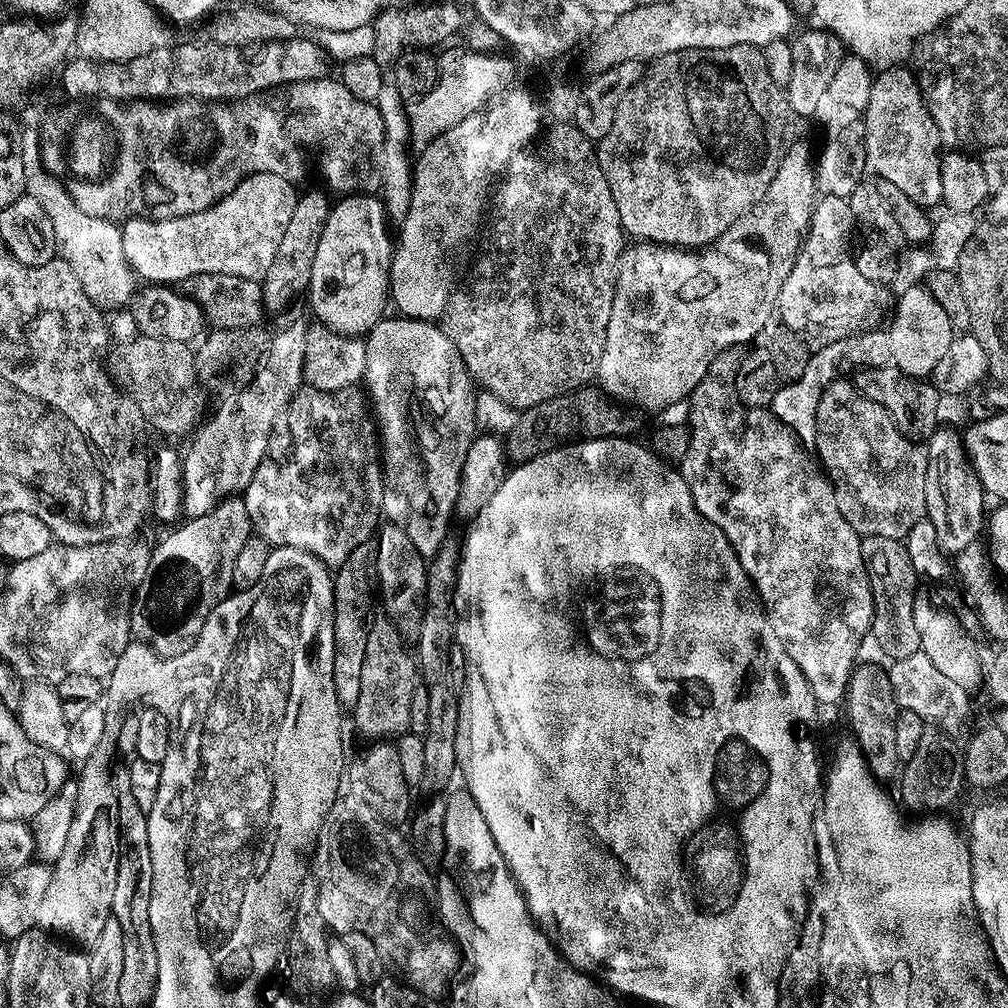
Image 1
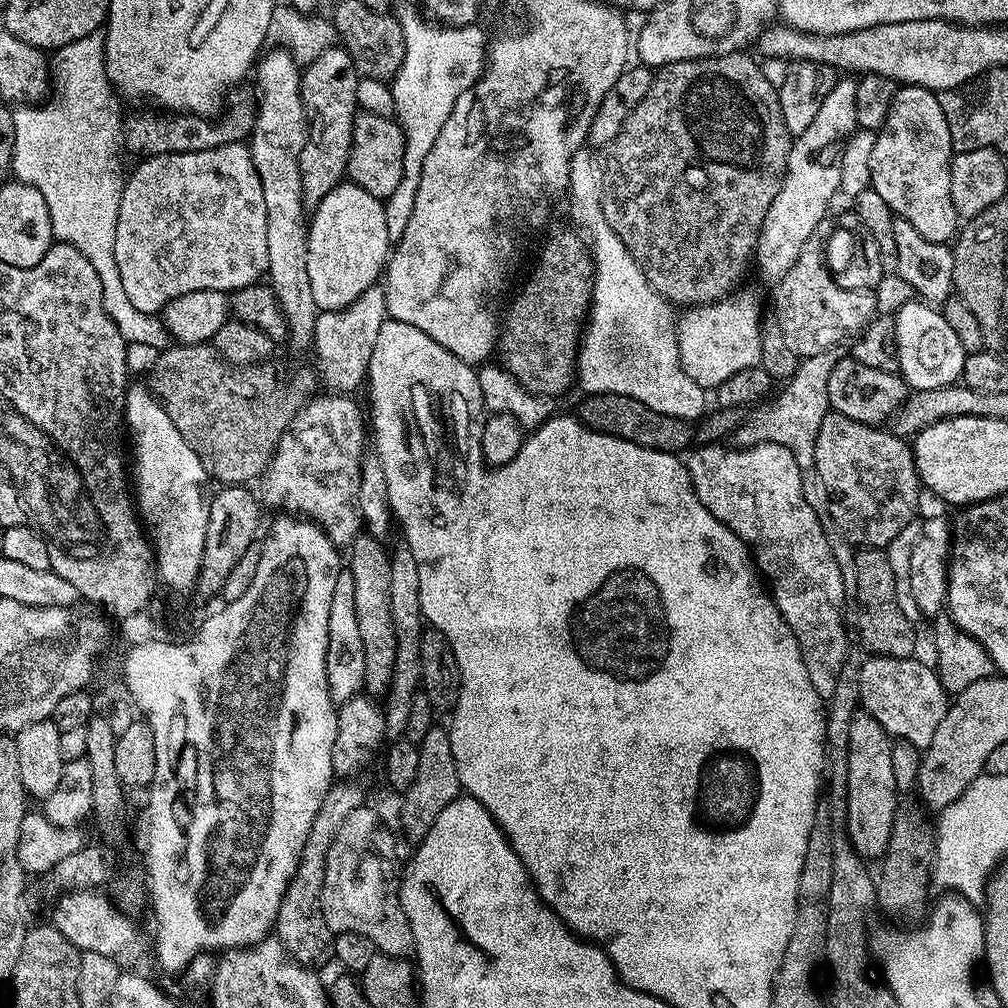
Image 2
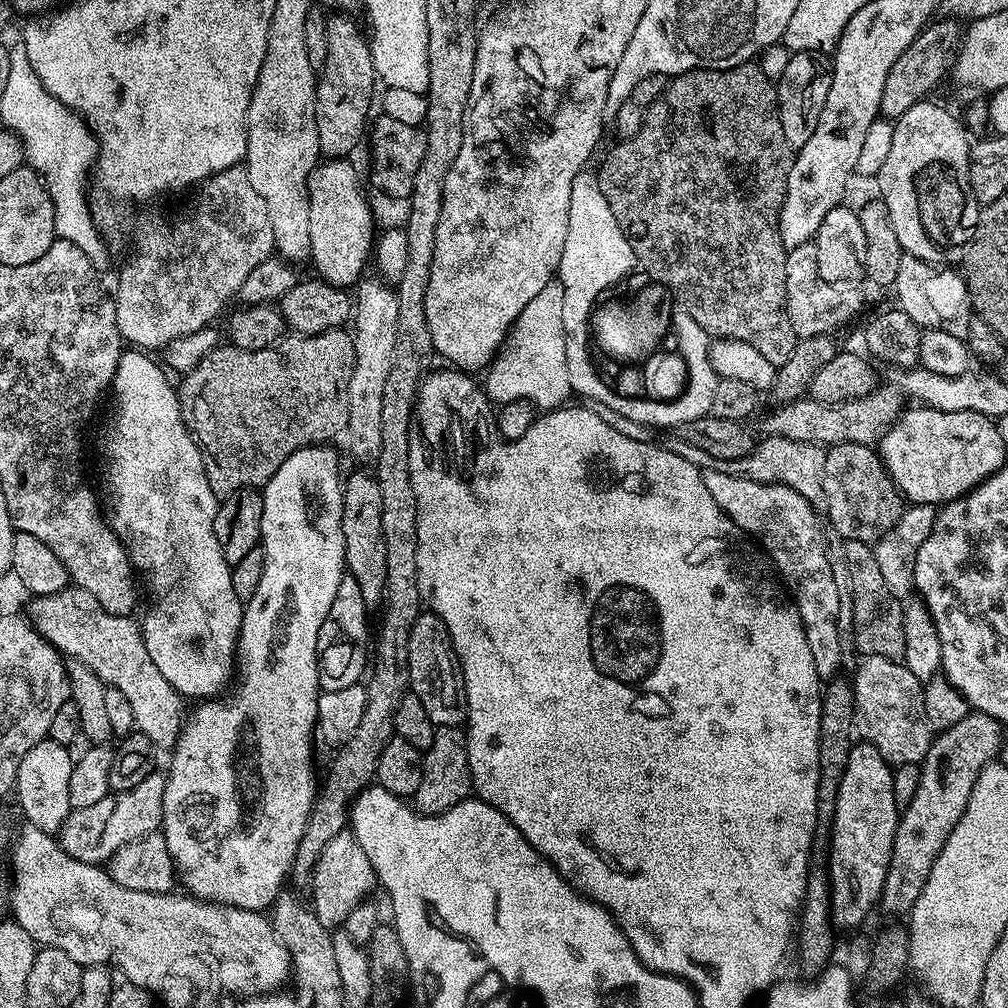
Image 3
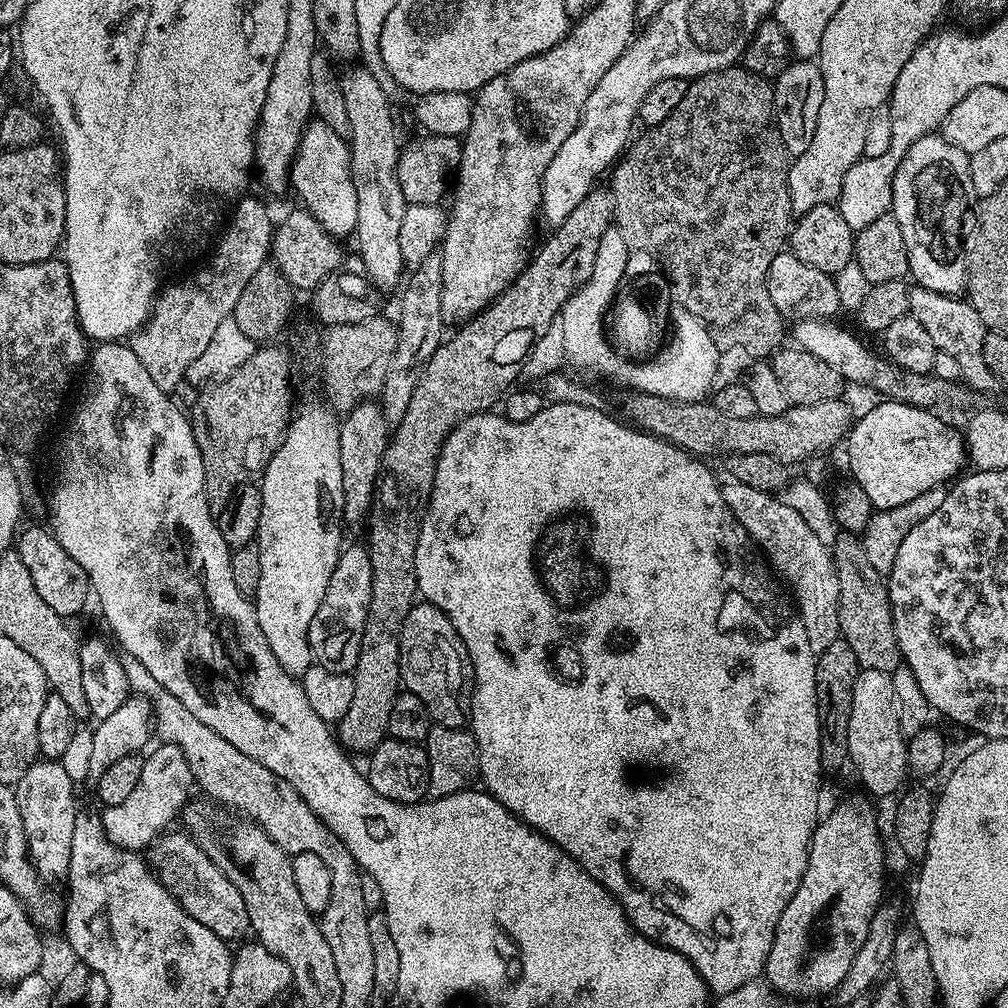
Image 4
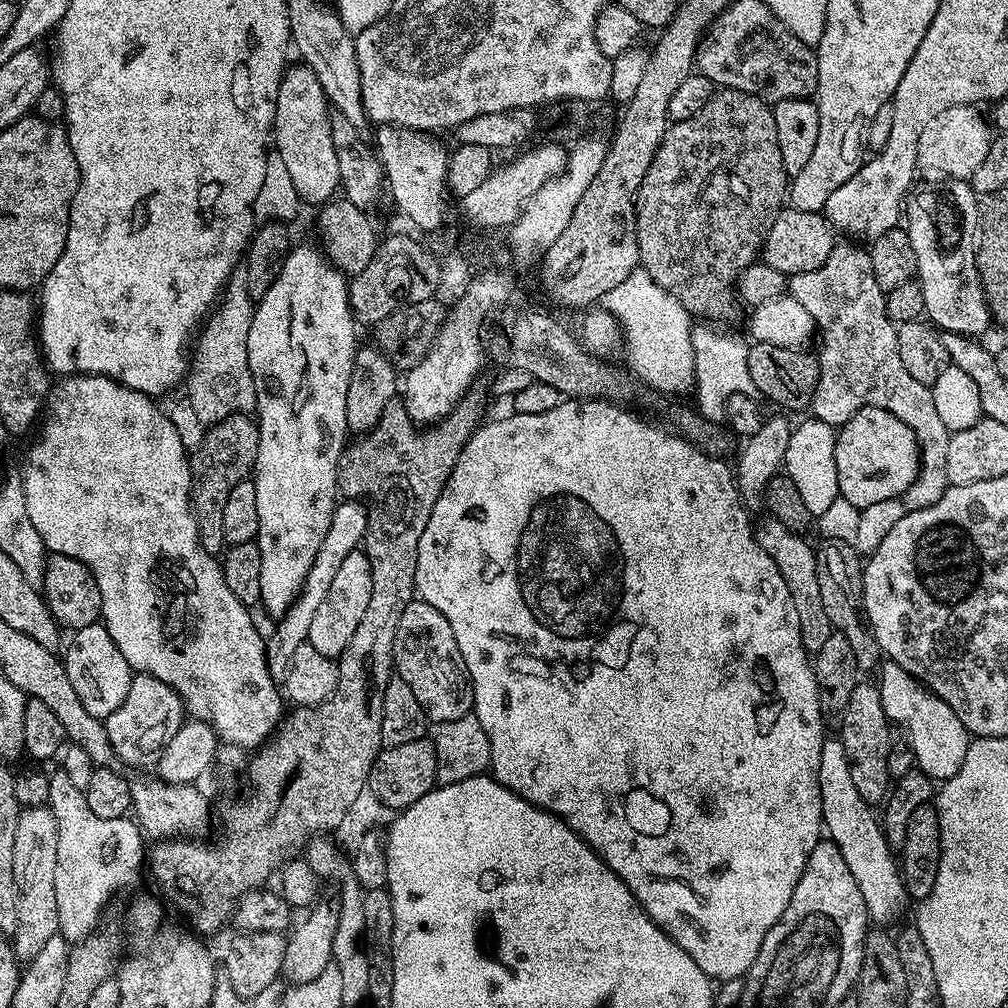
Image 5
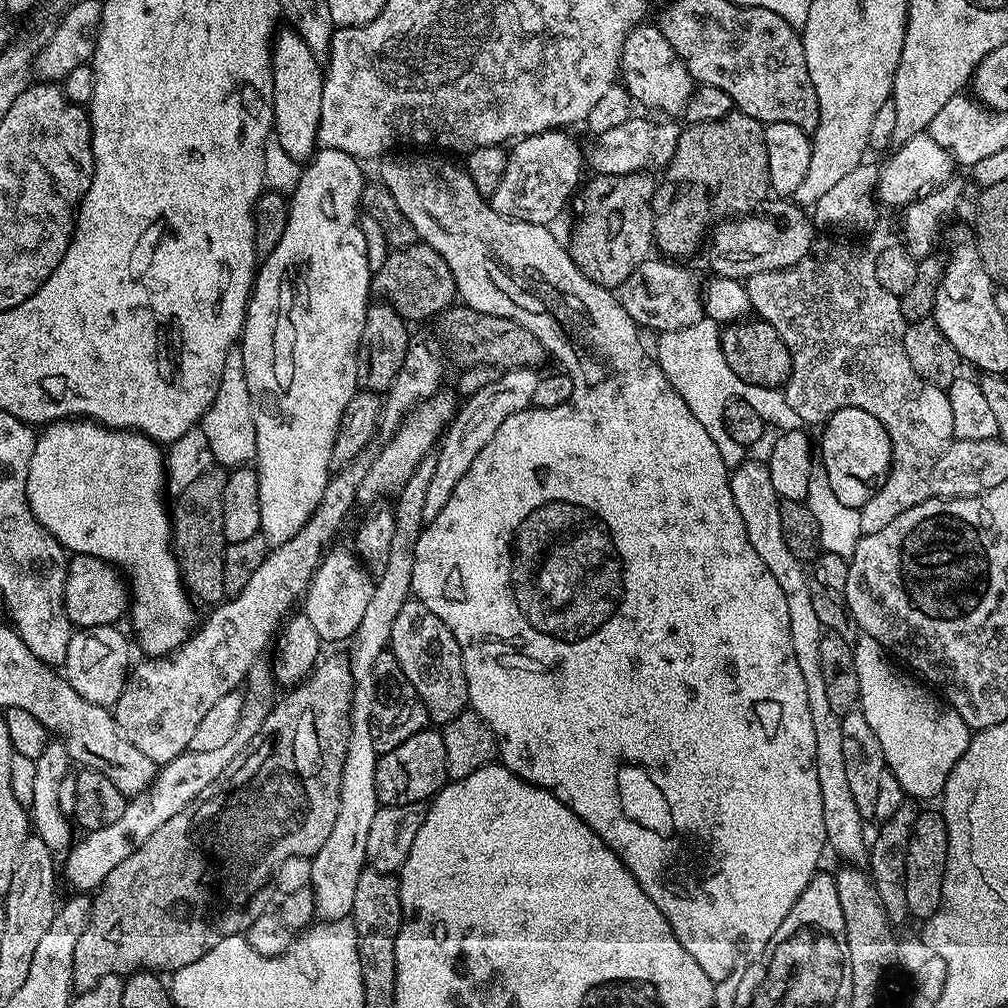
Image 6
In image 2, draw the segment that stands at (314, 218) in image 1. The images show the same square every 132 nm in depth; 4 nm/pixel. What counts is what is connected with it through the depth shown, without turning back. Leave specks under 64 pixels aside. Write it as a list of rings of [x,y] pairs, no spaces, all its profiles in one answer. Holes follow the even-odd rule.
[[[337,46],[328,48],[314,62],[310,62],[300,74],[300,97],[304,103],[304,113],[308,116],[308,141],[300,155],[300,177],[302,178],[302,198],[304,207],[315,210],[320,205],[322,198],[334,190],[346,176],[348,159],[354,142],[354,122],[358,111],[358,82],[362,79],[356,71],[354,58],[347,48]]]

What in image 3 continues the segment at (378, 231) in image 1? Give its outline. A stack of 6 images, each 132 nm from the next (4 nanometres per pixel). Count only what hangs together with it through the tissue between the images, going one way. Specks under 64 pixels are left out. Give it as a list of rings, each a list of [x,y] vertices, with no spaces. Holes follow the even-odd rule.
[[[328,158],[317,163],[308,179],[308,201],[310,202],[310,264],[316,267],[315,275],[339,288],[348,290],[360,283],[365,275],[364,267],[369,267],[374,256],[374,237],[378,228],[372,225],[372,208],[364,197],[360,176],[353,161],[348,158]]]

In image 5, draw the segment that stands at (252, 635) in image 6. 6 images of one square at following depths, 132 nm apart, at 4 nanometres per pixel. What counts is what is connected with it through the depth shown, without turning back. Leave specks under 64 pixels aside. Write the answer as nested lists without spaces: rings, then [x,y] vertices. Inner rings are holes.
[[[147,674],[133,675],[130,690],[114,714],[103,721],[113,757],[124,764],[140,768],[147,760],[155,761],[166,742],[184,724],[186,709],[182,698],[166,682]]]

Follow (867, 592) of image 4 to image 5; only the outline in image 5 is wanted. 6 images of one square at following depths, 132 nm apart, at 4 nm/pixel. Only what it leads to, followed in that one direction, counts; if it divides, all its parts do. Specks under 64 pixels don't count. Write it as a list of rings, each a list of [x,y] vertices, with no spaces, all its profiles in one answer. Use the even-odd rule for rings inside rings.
[[[825,539],[822,544],[824,545],[819,545],[816,553],[816,573],[818,590],[822,590],[822,610],[826,610],[826,618],[830,618],[833,629],[843,634],[846,642],[850,642],[850,650],[854,650],[857,669],[875,669],[881,663],[882,653],[878,642],[872,637],[872,629],[864,619],[862,557],[855,547],[846,541]]]

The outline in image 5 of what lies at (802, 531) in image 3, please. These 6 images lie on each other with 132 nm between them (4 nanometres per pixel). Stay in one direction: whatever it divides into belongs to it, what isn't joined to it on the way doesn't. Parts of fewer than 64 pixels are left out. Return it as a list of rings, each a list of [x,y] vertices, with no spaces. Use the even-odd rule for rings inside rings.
[[[764,518],[761,524],[757,523],[754,535],[758,546],[770,554],[782,574],[786,578],[786,586],[790,590],[790,598],[794,598],[794,610],[798,610],[798,622],[800,623],[800,637],[802,646],[810,654],[822,650],[826,638],[830,638],[833,626],[830,618],[826,618],[826,610],[822,610],[822,590],[818,590],[818,574],[816,573],[815,547],[804,541],[805,537],[797,532],[792,532],[782,522],[773,518]]]

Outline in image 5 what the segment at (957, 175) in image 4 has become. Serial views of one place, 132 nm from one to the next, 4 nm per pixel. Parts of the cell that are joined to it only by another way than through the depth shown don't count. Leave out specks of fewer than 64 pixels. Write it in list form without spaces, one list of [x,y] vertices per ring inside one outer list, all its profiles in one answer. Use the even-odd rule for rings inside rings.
[[[944,178],[932,182],[929,188],[921,192],[913,191],[907,201],[906,231],[910,246],[914,246],[915,279],[919,281],[922,297],[925,298],[927,319],[940,332],[980,338],[988,324],[993,323],[984,297],[984,287],[979,282],[972,282],[969,288],[964,285],[964,271],[967,268],[969,271],[979,227],[980,204],[968,180]]]

